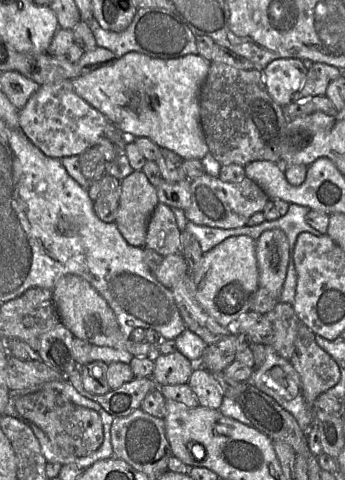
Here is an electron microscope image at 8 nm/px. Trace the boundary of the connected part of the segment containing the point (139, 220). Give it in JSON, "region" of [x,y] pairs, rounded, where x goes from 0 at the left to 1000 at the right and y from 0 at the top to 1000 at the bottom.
{"region":[[[386,356],[351,377],[351,406],[333,467],[365,504],[417,515],[432,454],[464,419],[412,356]]]}

